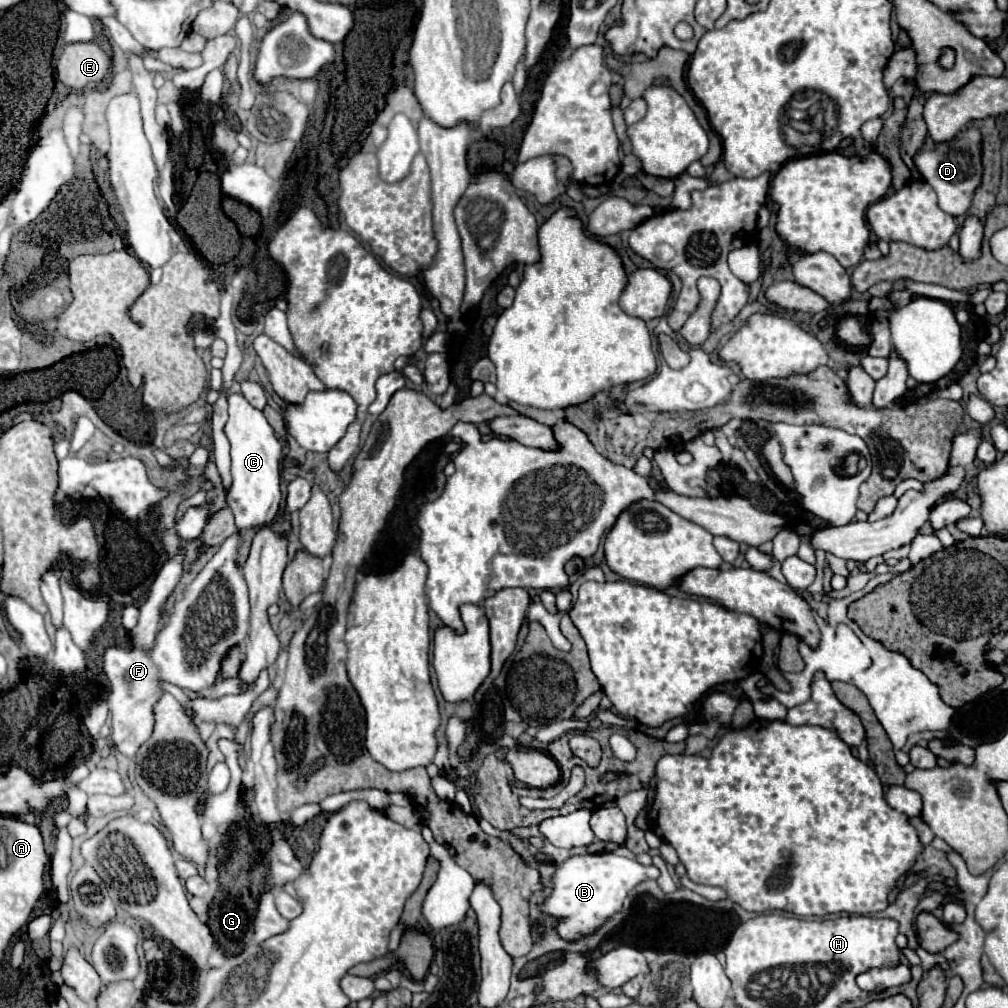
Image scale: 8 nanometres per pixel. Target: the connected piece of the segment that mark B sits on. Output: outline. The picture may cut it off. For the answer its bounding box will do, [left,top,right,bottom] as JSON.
[539,853,659,941]

